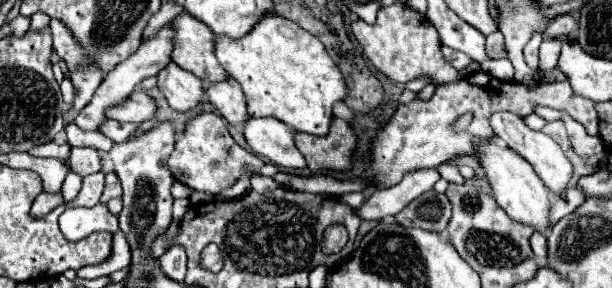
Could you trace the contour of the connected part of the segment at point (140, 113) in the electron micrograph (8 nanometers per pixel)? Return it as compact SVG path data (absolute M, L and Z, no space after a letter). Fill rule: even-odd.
M134 90L126 104L120 104L118 108L110 108L110 118L118 122L146 122L156 116L156 100L148 96L144 90Z

